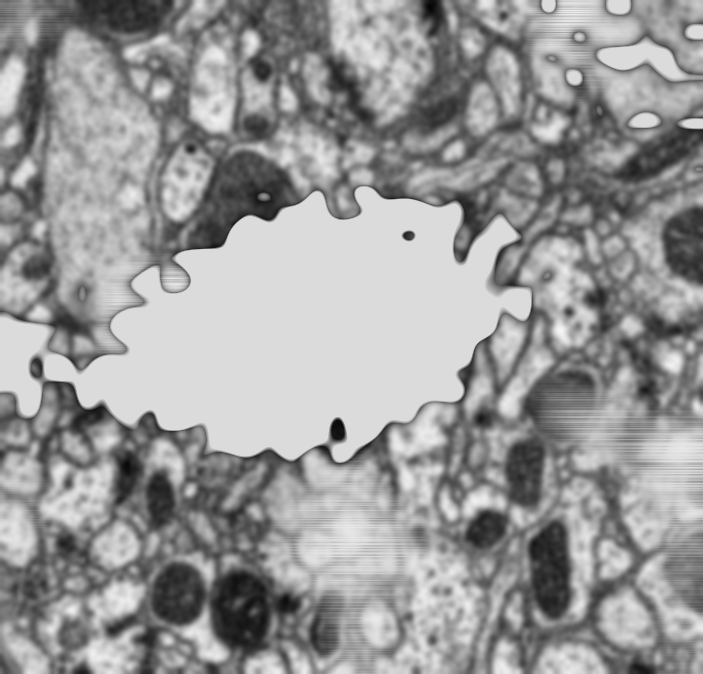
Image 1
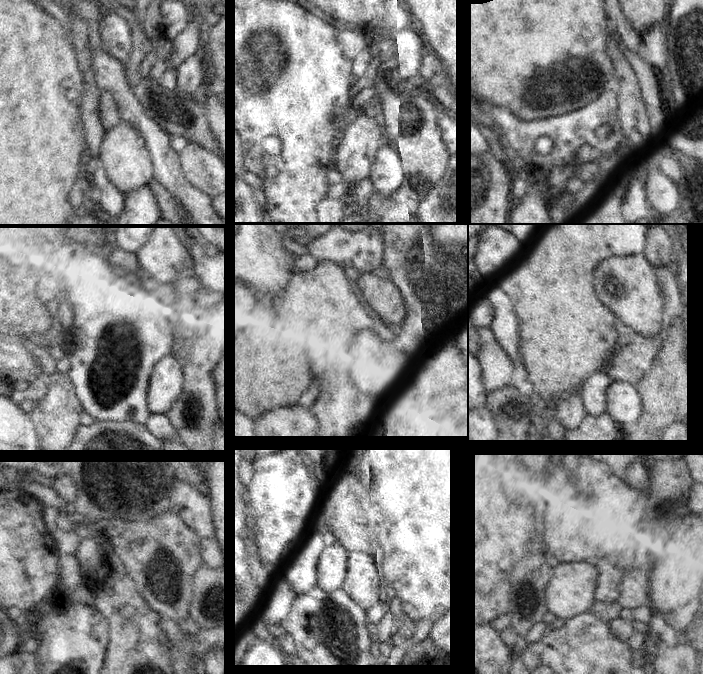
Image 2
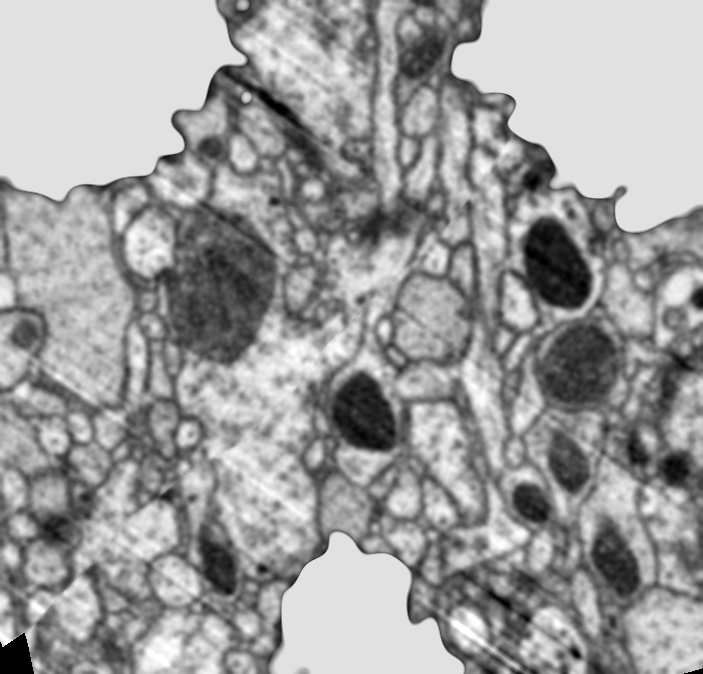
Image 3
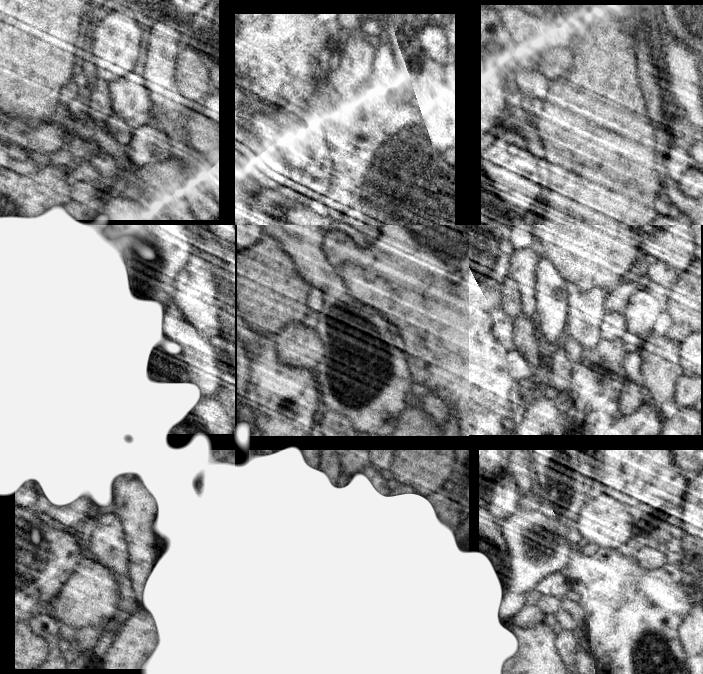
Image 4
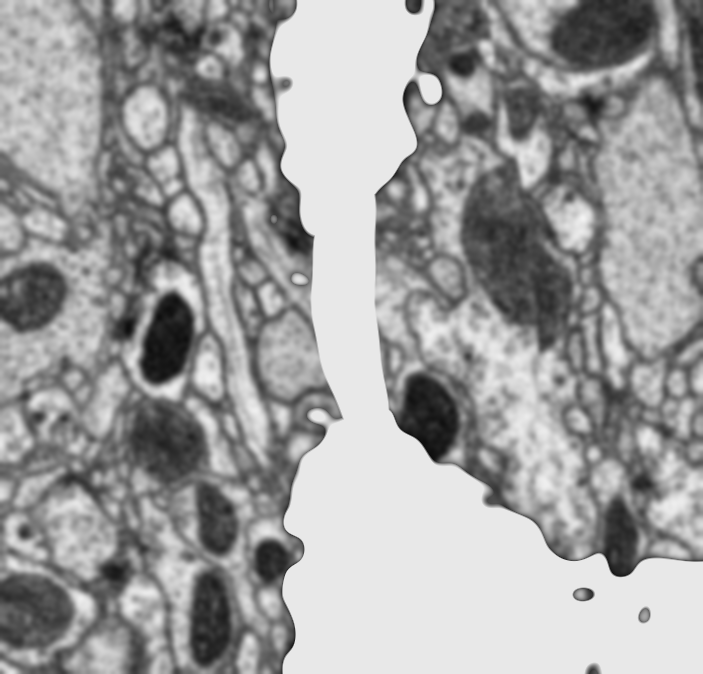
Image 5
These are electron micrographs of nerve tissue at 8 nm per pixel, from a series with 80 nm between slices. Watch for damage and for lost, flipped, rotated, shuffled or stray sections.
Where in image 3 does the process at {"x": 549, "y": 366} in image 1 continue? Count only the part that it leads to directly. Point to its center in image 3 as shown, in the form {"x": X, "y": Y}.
{"x": 530, "y": 403}

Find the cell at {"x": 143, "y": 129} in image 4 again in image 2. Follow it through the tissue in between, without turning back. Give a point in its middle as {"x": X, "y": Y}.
{"x": 162, "y": 257}

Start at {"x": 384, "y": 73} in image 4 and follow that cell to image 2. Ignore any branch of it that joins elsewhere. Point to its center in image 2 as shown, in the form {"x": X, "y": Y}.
{"x": 388, "y": 172}

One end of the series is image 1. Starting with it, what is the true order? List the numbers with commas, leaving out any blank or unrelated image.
1, 4, 5, 3, 2

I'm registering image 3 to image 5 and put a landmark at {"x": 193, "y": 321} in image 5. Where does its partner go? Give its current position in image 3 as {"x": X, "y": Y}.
{"x": 525, "y": 250}

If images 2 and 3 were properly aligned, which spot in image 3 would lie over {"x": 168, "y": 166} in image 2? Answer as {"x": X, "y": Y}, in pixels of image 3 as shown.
{"x": 450, "y": 102}

